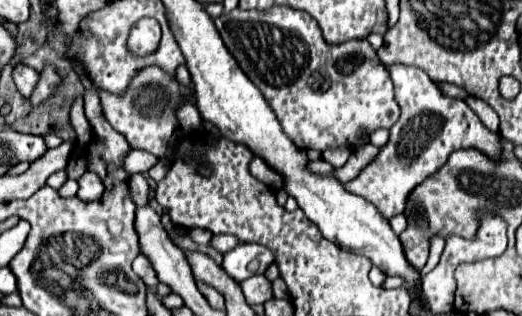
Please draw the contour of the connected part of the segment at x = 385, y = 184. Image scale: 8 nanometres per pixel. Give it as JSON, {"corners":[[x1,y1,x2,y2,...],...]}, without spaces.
{"corners":[[394,64,388,68,388,72,394,82,396,102,402,108,402,116,390,128,390,140,384,148,380,148,378,158,370,166,366,166,356,180,348,182,346,190,366,198,378,208,382,216,392,218,404,212,410,192,418,184,422,184,422,180,438,172,438,168,446,164,448,156,454,150,478,148,484,154,498,156,500,142,498,134,490,132,464,100,444,96,422,68]]}

